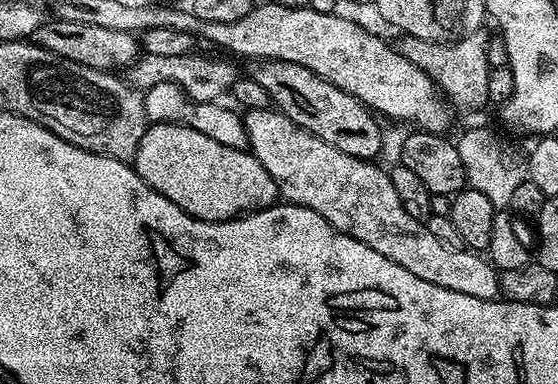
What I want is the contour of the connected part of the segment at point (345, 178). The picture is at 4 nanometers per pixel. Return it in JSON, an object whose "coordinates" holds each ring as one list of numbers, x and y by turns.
{"coordinates":[[271,108,249,109,243,114,243,118,250,151,256,156,258,163,262,163,262,167,270,171,276,181,279,196,285,202,318,211,318,215,322,215,322,219,330,222,338,232,366,243,366,247,374,247,378,255,386,255,386,259,406,267,406,271,418,275,418,279,426,279,426,283,438,283,438,287,462,291,462,295,474,295,474,299,493,299,500,293,500,278,496,266,479,252,467,247,451,249,449,245,438,243,438,239,430,235,425,222,406,215,406,207,402,207,398,200,394,183,390,183,385,170,372,165,376,163,363,157,346,155,338,151,338,147,330,147,330,143,298,127,298,123,291,121,285,113,273,111]]}

